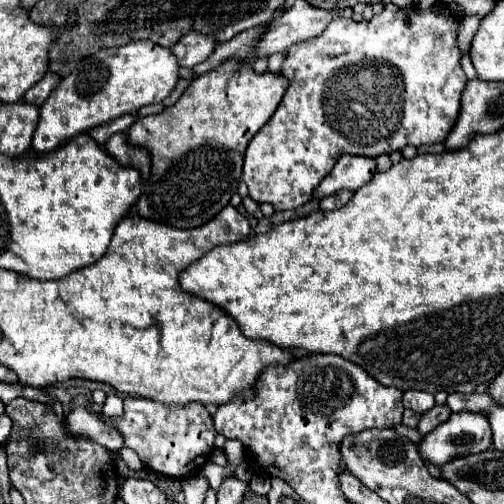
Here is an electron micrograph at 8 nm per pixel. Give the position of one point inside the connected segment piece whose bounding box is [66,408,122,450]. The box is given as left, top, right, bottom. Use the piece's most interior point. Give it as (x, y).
(79, 421)

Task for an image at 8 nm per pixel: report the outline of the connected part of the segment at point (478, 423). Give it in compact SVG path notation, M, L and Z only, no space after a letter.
M460 412L460 414L452 414L448 418L448 422L436 426L436 430L432 430L430 434L426 434L418 444L418 452L420 458L426 464L434 464L434 466L444 466L446 462L458 458L458 456L468 456L468 454L478 454L484 452L492 446L492 432L490 432L490 424L482 414L468 414L468 412Z

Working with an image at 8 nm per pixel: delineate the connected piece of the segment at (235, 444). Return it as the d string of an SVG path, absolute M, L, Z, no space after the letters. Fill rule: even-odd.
M226 440L224 454L226 454L230 466L234 468L236 464L240 464L240 460L244 460L244 446L238 440Z

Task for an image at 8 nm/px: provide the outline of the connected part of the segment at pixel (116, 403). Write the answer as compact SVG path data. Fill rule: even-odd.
M108 395L103 405L102 413L105 416L122 416L124 414L123 399L116 395Z

